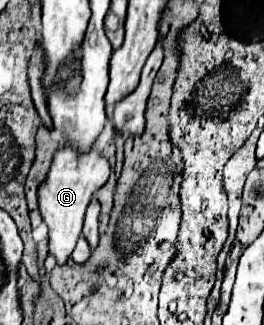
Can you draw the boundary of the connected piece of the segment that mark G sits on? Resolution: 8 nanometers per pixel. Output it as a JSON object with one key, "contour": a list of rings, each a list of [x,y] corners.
{"contour":[[[61,145],[61,149],[57,151],[47,177],[39,185],[39,191],[37,191],[41,219],[49,227],[49,255],[55,257],[57,265],[65,265],[67,259],[71,257],[75,241],[81,235],[85,209],[87,209],[91,197],[95,195],[95,191],[107,179],[109,179],[109,163],[105,157],[101,157],[95,151],[95,145],[83,157],[79,157],[75,151],[71,151],[69,145]]]}

